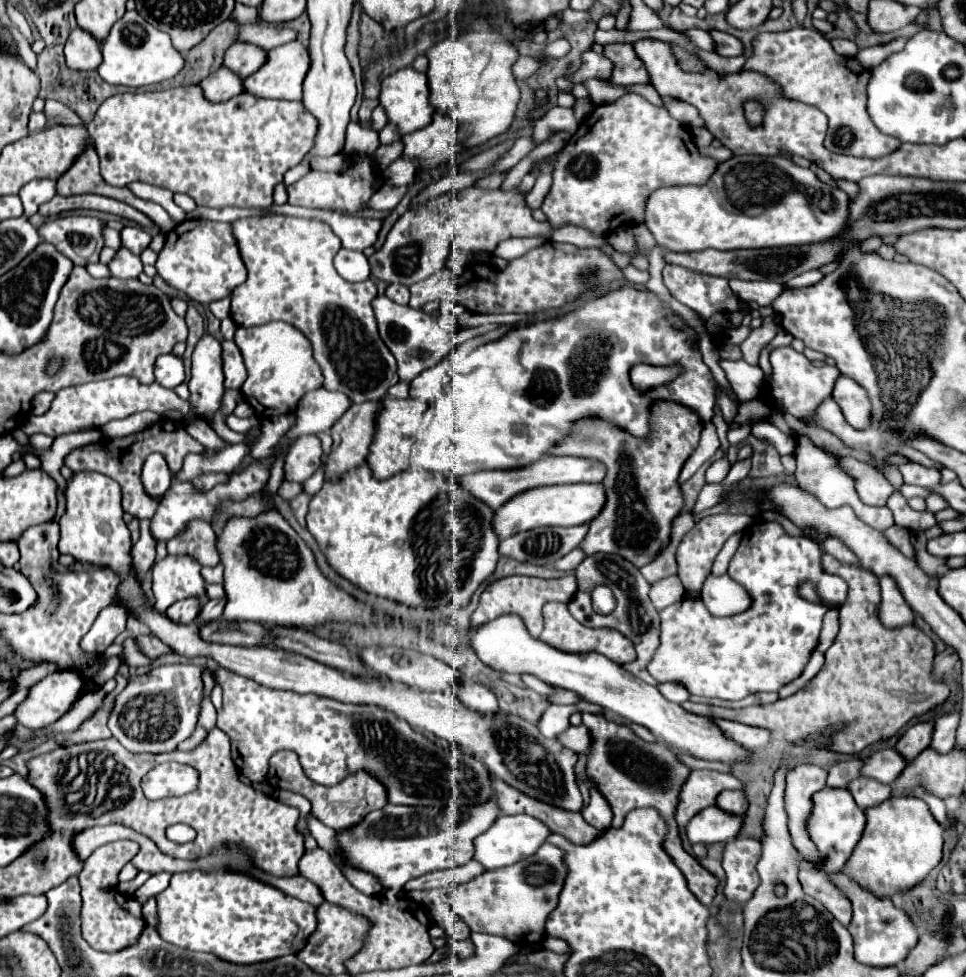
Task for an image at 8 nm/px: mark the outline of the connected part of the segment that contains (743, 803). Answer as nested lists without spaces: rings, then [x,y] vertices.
[[[726,789],[724,793],[720,793],[716,805],[722,807],[724,811],[742,815],[742,813],[746,813],[746,809],[748,809],[748,799],[746,799],[744,791],[740,791],[740,789]]]

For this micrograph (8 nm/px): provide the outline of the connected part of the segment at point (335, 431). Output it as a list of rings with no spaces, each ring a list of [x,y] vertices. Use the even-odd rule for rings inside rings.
[[[366,401],[352,405],[348,413],[332,427],[332,451],[328,455],[326,479],[342,477],[348,469],[366,461],[368,449],[374,441],[376,417],[382,409],[382,401]]]

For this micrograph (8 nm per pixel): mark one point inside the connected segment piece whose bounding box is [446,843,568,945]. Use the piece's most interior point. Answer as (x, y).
(513, 902)

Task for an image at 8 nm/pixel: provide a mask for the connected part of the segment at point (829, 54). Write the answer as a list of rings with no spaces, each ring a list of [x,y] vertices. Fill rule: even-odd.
[[[796,27],[780,33],[758,33],[752,39],[752,57],[746,59],[742,71],[756,71],[782,87],[786,99],[796,99],[818,107],[830,121],[826,149],[852,157],[884,157],[896,151],[902,141],[884,135],[866,111],[866,85],[870,71],[854,57],[838,55],[830,41],[816,29]]]

